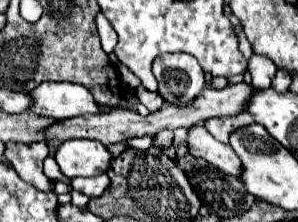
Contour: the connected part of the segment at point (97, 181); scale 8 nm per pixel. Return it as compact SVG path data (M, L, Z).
M97 174L97 176L91 176L91 178L73 178L71 186L73 186L73 190L79 190L79 192L91 196L91 198L97 198L107 190L109 178L105 174Z

